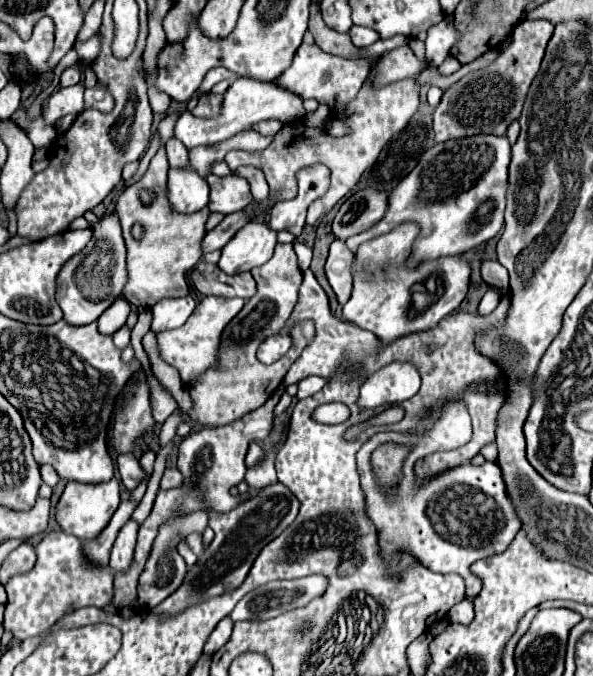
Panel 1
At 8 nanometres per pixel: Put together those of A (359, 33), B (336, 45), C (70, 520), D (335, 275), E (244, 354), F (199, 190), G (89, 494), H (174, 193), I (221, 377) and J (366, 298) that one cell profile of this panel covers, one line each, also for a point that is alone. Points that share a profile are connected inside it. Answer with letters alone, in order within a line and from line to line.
A
B
C G
D
E I
F H
J

